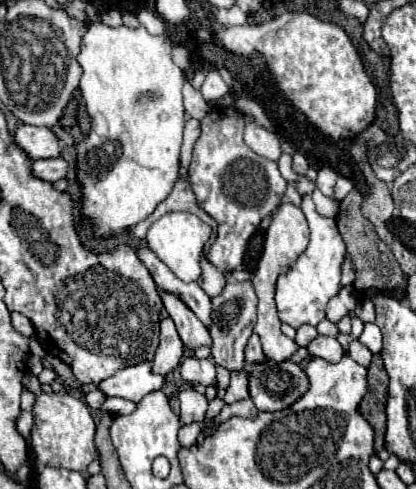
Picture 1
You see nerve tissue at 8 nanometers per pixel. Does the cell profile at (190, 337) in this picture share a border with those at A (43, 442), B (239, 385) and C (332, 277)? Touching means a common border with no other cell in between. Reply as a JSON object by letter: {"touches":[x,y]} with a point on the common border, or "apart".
{"A":"apart","B":"apart","C":"apart"}

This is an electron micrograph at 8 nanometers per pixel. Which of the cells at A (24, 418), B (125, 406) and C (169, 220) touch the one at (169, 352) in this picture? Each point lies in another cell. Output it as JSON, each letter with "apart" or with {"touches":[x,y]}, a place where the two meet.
{"A":"apart","B":"apart","C":"apart"}

